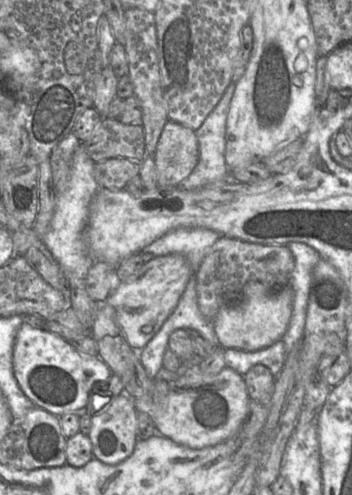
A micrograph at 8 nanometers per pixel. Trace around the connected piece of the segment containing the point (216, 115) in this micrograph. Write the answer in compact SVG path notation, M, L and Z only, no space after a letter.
M232 82L213 111L197 129L199 161L192 173L180 184L183 189L196 190L230 180L225 157L226 128L236 82Z

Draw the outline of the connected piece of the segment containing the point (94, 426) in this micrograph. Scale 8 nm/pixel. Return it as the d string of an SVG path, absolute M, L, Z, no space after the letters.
M122 393L103 409L91 417L91 428L87 435L92 444L94 459L109 465L115 466L130 458L136 448L137 439L137 411L134 406L134 399Z

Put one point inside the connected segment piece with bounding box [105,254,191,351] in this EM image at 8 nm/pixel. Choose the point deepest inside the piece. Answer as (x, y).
(143, 303)

